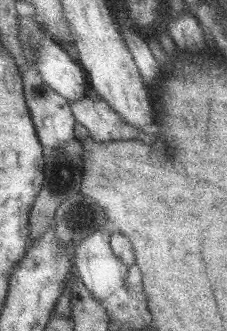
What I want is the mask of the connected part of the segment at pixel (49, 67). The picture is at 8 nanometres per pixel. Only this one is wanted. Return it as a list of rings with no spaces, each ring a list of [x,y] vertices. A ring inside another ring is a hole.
[[[50,37],[39,43],[37,67],[40,77],[68,101],[86,96],[86,72],[58,42]]]

